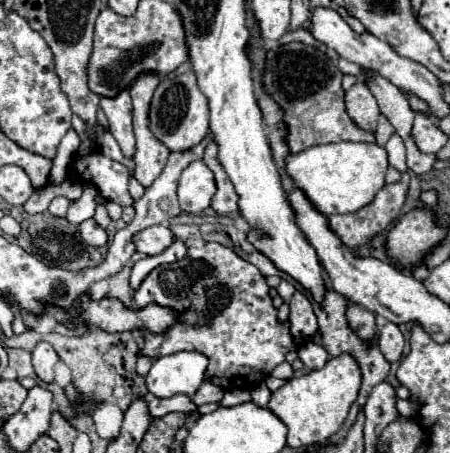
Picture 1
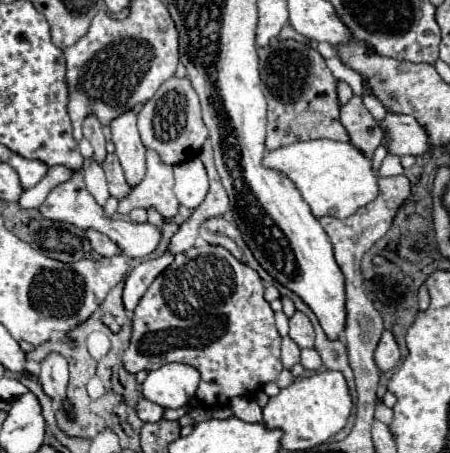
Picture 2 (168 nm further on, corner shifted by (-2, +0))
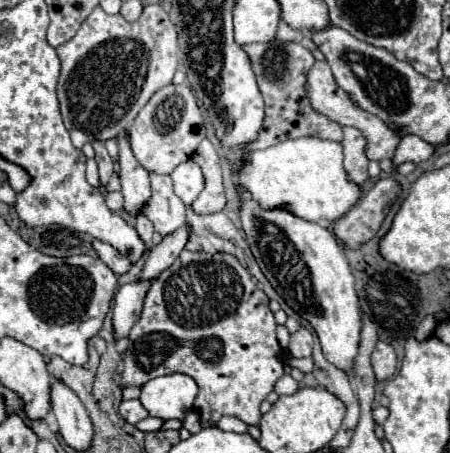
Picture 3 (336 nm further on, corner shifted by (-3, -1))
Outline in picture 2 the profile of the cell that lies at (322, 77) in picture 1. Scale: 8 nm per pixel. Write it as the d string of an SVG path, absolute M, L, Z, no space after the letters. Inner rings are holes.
M274 40L270 46L260 48L260 78L262 92L268 102L268 136L266 150L278 150L286 144L330 138L348 142L350 136L340 122L340 104L336 86L338 80L326 66L326 60L310 44L296 40Z

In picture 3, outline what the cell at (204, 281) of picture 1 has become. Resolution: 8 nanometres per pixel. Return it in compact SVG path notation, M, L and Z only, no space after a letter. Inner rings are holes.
M195 253L195 261L189 263L189 265L183 265L181 259L177 259L169 269L165 269L149 287L147 291L147 297L145 297L145 305L143 305L143 311L141 311L141 317L139 321L135 323L135 327L131 329L129 333L129 347L123 355L123 387L131 387L131 385L137 385L137 387L143 387L149 379L153 377L159 377L159 375L165 375L165 373L185 373L189 377L195 379L195 383L199 385L199 395L195 399L195 411L199 413L199 419L201 419L201 427L215 427L217 421L225 415L233 415L241 421L245 421L247 425L259 425L259 419L261 419L261 411L259 411L259 405L261 401L273 391L273 385L275 381L283 375L283 349L281 345L277 343L275 339L275 329L277 329L277 323L275 323L275 317L269 309L269 297L257 287L257 283L253 281L253 277L249 275L249 271L237 261L237 257L233 255L227 255L227 253Z

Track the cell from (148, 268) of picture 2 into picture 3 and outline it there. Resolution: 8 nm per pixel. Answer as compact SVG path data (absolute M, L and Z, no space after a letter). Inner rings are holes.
M137 281L119 287L115 295L115 305L113 305L113 337L115 341L123 339L129 335L131 327L139 319L139 313L143 309L143 299L147 295L151 281Z

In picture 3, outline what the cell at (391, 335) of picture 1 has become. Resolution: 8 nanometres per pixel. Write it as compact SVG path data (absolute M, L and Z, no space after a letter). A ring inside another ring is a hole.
M379 341L373 355L371 355L371 365L375 369L377 381L389 379L395 373L395 367L397 367L397 355L395 355L393 347L385 341Z

